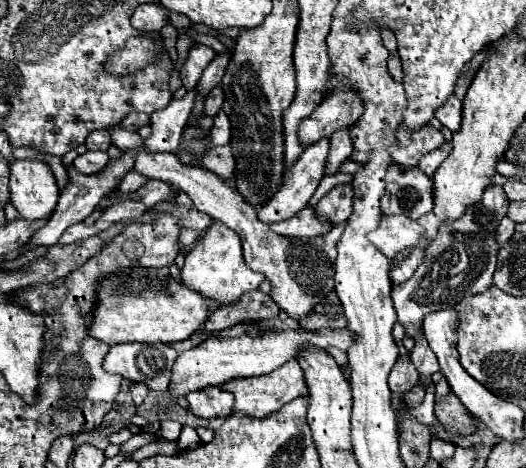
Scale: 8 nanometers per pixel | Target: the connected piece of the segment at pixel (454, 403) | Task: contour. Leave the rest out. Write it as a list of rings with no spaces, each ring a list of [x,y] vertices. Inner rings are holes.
[[[453,392],[443,400],[435,400],[435,416],[443,422],[447,432],[451,432],[453,436],[475,432],[471,416],[459,404],[459,398]]]

